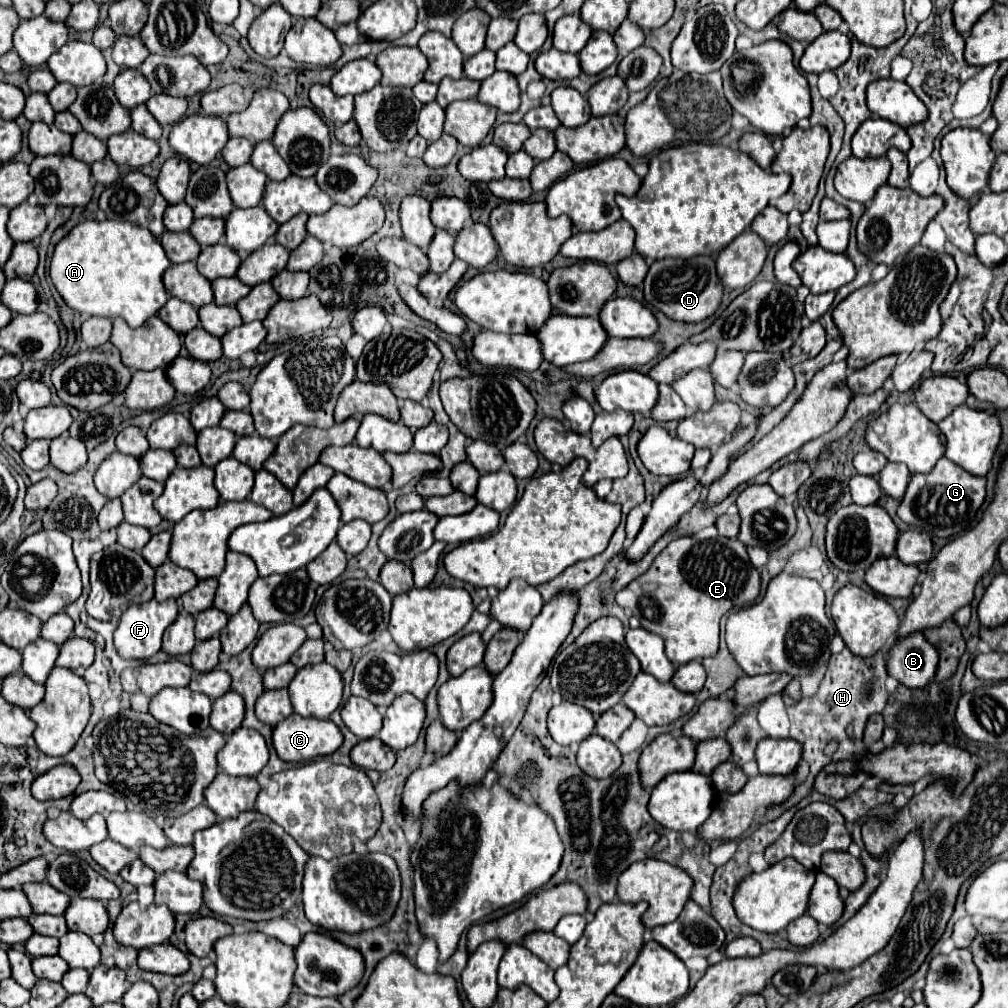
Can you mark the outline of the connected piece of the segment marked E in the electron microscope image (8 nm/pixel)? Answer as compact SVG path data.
M679 537L655 557L647 573L633 579L615 599L641 621L643 629L665 641L665 655L673 665L683 665L697 657L713 657L719 649L721 617L737 605L755 601L757 595L759 571L751 565L741 541Z

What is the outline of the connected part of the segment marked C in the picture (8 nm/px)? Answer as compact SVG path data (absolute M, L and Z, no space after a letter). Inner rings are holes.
M297 713L289 715L273 727L273 747L283 761L301 763L331 755L343 743L339 727L325 719L305 719Z

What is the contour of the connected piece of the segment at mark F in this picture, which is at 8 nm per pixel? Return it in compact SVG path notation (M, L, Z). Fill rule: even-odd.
M151 599L141 605L131 605L119 619L119 625L115 629L115 647L121 657L125 659L149 659L161 649L161 637L163 631L177 619L177 599L167 599L167 603L159 603L157 599Z

